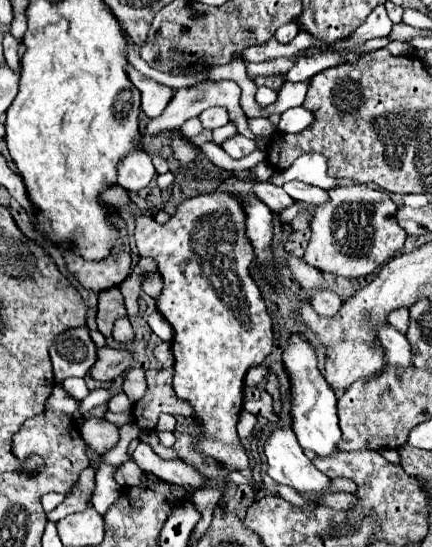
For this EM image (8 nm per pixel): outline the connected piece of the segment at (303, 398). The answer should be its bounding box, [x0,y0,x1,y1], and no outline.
[283,335,341,457]

